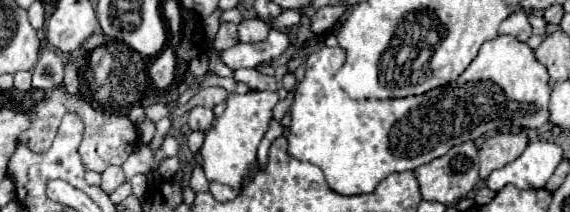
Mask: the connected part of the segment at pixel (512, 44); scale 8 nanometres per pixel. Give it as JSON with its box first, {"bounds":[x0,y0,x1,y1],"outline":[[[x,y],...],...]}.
{"bounds":[287,36,553,196],"outline":[[[497,36],[495,40],[485,42],[477,58],[455,82],[429,90],[421,96],[409,96],[405,100],[349,100],[349,96],[345,96],[335,80],[335,72],[343,64],[343,58],[345,52],[341,48],[329,46],[323,46],[307,58],[305,78],[297,84],[295,90],[287,136],[289,154],[297,160],[319,166],[327,178],[329,188],[339,194],[351,196],[373,192],[375,186],[391,172],[415,170],[433,158],[447,154],[453,146],[477,140],[489,132],[499,132],[501,128],[541,128],[545,122],[549,122],[549,98],[553,90],[549,84],[549,72],[537,60],[527,42],[521,42],[515,36]]]}

